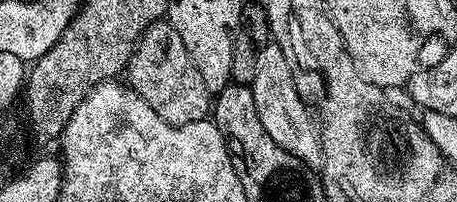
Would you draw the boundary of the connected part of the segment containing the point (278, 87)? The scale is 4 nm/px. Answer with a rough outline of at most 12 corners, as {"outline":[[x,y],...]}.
{"outline":[[279,46],[256,49],[250,87],[265,132],[301,161],[323,143]]}

